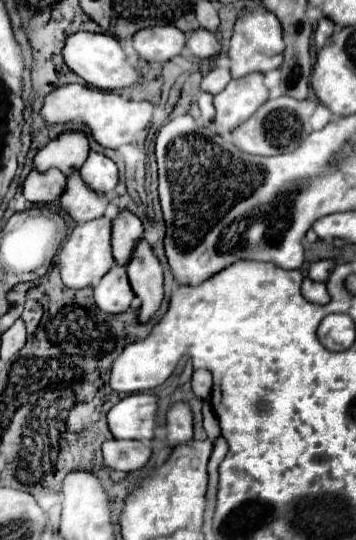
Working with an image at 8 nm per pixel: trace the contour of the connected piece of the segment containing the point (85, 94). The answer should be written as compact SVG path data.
M68 84L64 88L52 90L44 98L40 116L46 124L66 124L66 122L84 124L84 126L88 126L92 138L102 148L120 148L124 144L134 142L136 132L148 126L148 122L152 120L152 104L150 102L130 102L130 100L124 100L120 94L104 92L104 90L98 90L92 86Z

